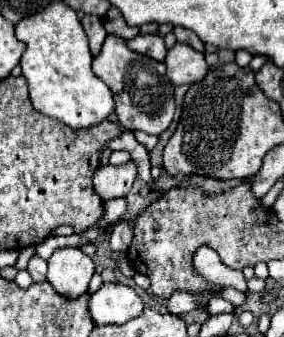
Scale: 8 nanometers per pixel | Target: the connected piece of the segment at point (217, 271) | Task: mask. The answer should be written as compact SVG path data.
M200 247L194 253L194 261L192 261L194 273L200 275L202 279L206 279L206 283L216 285L220 289L236 289L236 291L246 291L246 279L242 275L242 271L234 271L226 265L220 263L220 257L210 249L210 247Z

